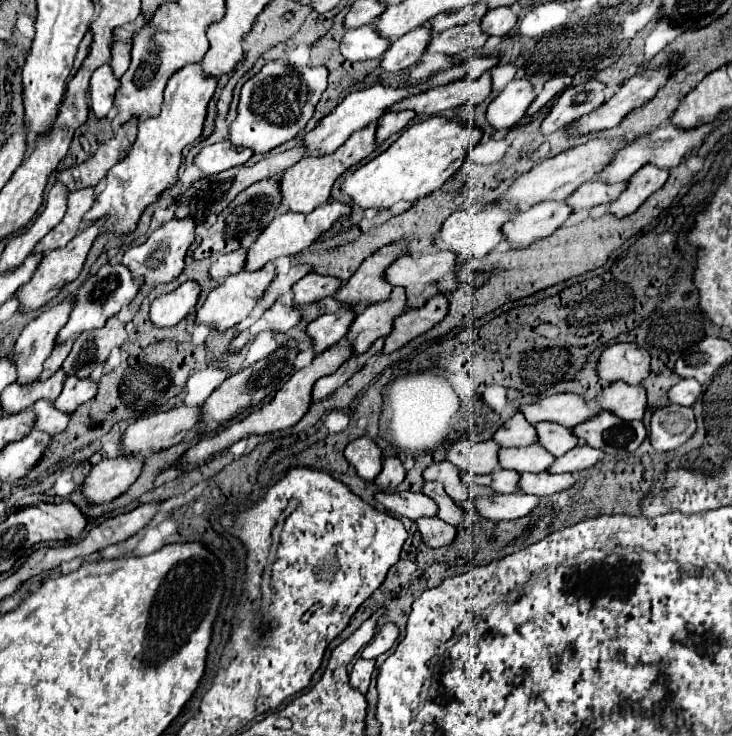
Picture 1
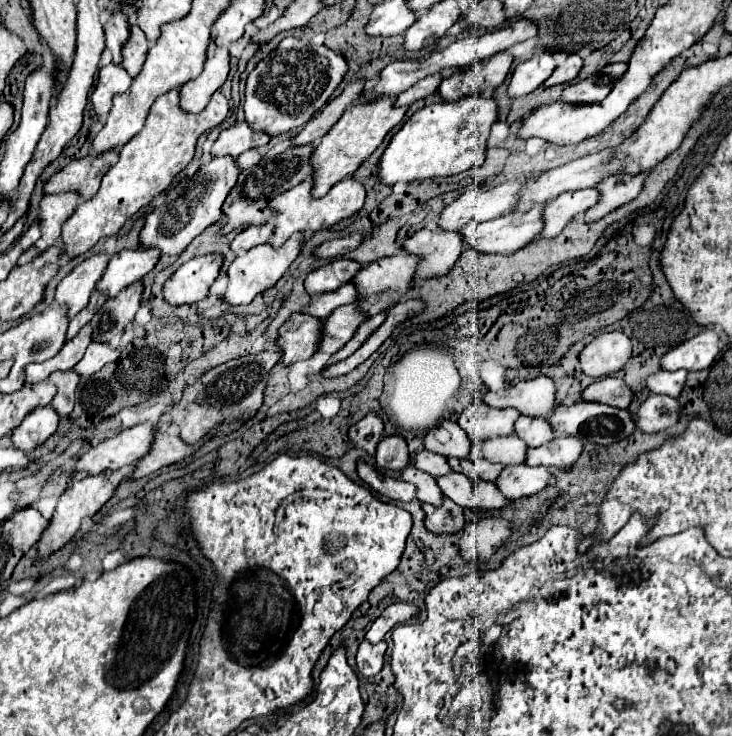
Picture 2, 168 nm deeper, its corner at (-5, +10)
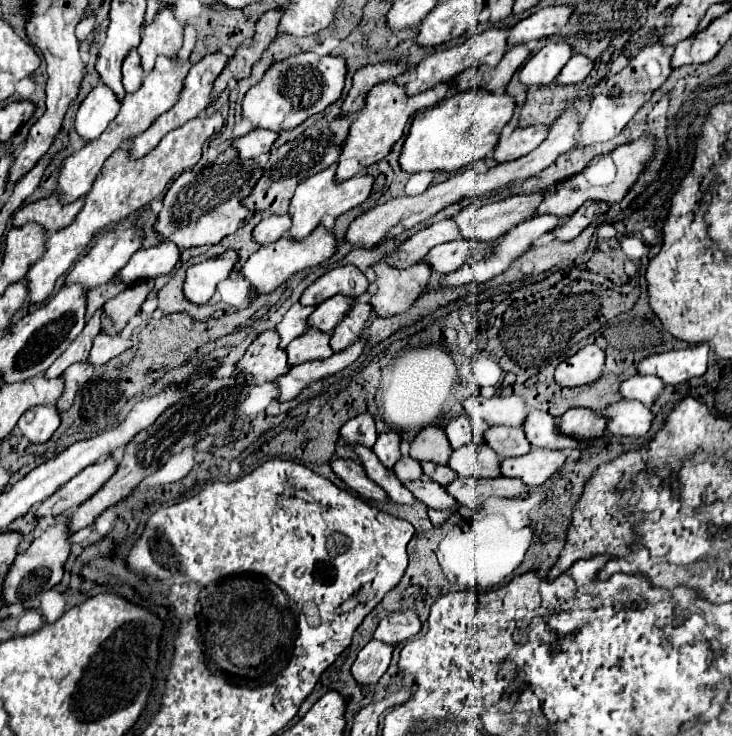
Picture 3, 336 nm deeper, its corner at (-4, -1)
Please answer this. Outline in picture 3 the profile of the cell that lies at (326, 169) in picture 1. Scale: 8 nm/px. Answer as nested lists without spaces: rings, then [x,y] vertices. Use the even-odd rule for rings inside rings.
[[[392,80],[374,86],[372,92],[368,92],[368,96],[366,96],[364,108],[356,114],[344,144],[340,144],[340,158],[338,158],[336,180],[344,182],[344,180],[360,174],[364,168],[368,168],[368,166],[376,164],[378,160],[382,160],[390,152],[394,142],[404,134],[404,126],[406,126],[408,118],[412,114],[416,114],[416,110],[432,108],[438,100],[444,98],[448,88],[450,88],[450,84],[438,84],[436,88],[426,90],[422,94],[406,96],[406,88],[398,86]]]

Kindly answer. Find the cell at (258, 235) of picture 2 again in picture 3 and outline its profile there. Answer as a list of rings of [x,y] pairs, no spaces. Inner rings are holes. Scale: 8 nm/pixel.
[[[284,214],[284,216],[264,216],[260,220],[260,224],[254,228],[252,232],[252,240],[266,246],[266,244],[272,244],[276,242],[280,236],[284,236],[290,228],[290,216]]]

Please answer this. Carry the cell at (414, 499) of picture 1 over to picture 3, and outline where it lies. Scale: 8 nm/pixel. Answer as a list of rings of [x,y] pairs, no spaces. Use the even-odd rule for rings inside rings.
[[[334,458],[330,462],[330,466],[346,482],[346,486],[352,488],[354,492],[358,492],[362,498],[376,500],[376,502],[388,500],[388,496],[384,496],[384,490],[376,488],[376,484],[372,484],[372,480],[368,480],[368,476],[364,476],[364,466],[360,462]]]

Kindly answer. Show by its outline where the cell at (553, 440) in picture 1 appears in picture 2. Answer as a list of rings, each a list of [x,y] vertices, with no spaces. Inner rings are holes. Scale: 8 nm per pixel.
[[[519,417],[513,429],[513,435],[523,439],[529,447],[539,447],[555,439],[553,429],[549,429],[549,423],[543,417]]]

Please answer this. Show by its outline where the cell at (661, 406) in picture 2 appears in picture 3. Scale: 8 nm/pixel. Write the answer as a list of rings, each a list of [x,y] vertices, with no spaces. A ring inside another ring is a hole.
[[[620,400],[602,410],[608,416],[608,430],[618,436],[644,436],[654,420],[654,414],[636,400]]]

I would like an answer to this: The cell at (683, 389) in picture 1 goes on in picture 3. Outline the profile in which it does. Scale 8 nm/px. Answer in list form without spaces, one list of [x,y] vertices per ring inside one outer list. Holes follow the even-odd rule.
[[[634,376],[622,382],[620,394],[630,400],[642,402],[646,408],[652,408],[656,398],[664,392],[666,384],[656,376]]]

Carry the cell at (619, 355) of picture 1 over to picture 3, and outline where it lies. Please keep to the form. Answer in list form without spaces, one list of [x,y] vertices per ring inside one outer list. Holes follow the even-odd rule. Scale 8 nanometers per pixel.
[[[596,344],[584,346],[580,352],[570,356],[556,368],[554,378],[562,386],[592,384],[598,380],[600,372],[604,370],[604,360],[606,360],[606,354],[600,346]]]

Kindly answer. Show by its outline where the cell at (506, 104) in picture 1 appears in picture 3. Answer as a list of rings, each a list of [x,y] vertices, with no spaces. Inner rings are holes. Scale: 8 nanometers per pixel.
[[[546,44],[540,52],[536,52],[520,70],[520,82],[524,86],[542,86],[552,84],[564,64],[570,60],[572,48],[568,44]]]

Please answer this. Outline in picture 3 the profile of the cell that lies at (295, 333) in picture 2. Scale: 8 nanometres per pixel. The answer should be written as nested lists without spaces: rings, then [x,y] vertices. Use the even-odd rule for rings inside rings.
[[[276,330],[262,332],[238,362],[236,372],[244,372],[252,384],[264,384],[276,380],[276,376],[284,376],[292,366],[288,364],[286,350],[278,346],[278,338]]]

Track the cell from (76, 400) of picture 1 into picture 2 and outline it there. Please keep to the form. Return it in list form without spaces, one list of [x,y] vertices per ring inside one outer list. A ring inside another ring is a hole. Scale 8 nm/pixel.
[[[91,341],[87,347],[87,353],[83,355],[83,359],[77,363],[75,371],[81,377],[91,377],[93,373],[97,373],[105,363],[109,361],[117,361],[119,357],[119,349],[113,349],[107,343],[99,343],[99,341]]]

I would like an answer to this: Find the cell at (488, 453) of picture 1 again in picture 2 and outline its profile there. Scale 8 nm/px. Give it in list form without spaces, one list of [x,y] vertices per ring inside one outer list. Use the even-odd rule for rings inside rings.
[[[441,421],[437,427],[429,429],[429,433],[423,437],[423,445],[427,451],[457,459],[469,457],[473,447],[473,443],[465,437],[465,431],[455,425],[455,421]]]

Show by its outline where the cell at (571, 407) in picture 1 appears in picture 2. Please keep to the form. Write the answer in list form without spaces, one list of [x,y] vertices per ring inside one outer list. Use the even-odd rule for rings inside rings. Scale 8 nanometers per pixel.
[[[539,375],[495,393],[487,391],[481,399],[495,409],[511,407],[527,417],[547,417],[555,405],[555,383],[549,377]]]

